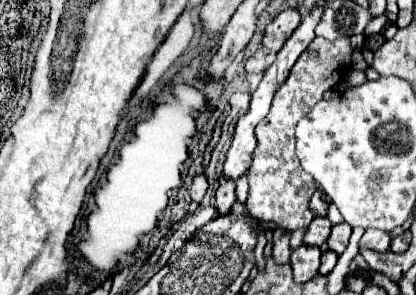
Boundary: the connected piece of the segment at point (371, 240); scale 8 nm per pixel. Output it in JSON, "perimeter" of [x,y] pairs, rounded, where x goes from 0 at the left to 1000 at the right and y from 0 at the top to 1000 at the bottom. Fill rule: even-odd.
{"perimeter":[[[887,773],[863,814],[863,841],[868,847],[887,841],[887,847],[901,847],[901,854],[930,854],[935,847],[935,820],[940,820],[940,807],[935,807],[930,786]]]}

